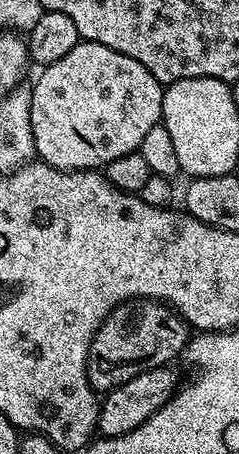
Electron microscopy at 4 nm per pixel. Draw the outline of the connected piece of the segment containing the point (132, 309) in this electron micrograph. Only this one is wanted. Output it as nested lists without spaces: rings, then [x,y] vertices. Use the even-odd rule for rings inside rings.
[[[133,298],[121,302],[102,320],[88,349],[88,379],[97,392],[113,390],[134,376],[180,358],[190,337],[190,327],[171,306],[155,300]]]

